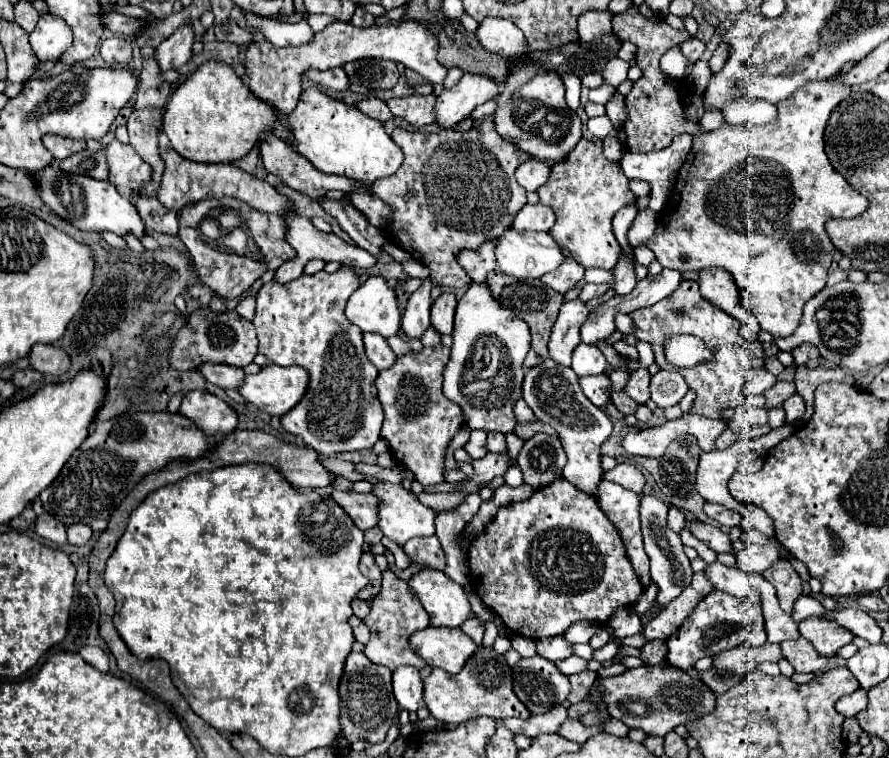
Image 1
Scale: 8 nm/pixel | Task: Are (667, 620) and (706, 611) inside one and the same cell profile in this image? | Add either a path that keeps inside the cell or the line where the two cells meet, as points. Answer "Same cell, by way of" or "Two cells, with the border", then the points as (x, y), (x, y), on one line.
Two cells, with the border (666, 641), (677, 632), (685, 618), (690, 616), (691, 612), (695, 610), (697, 604), (714, 589)

